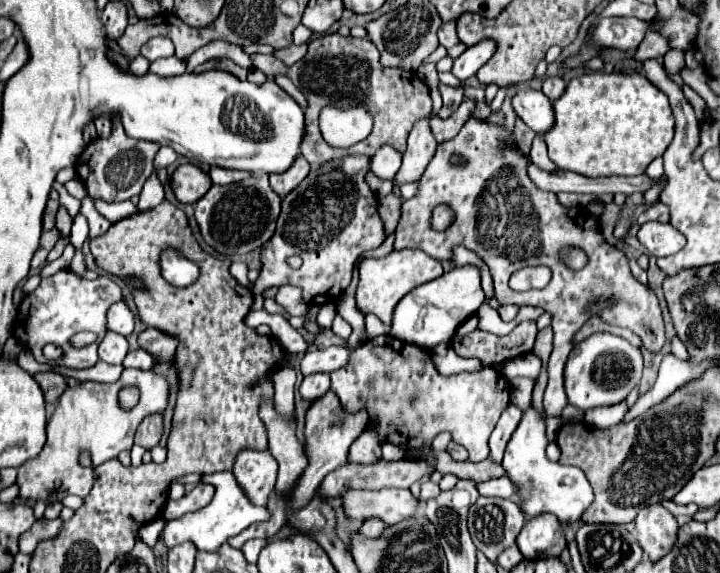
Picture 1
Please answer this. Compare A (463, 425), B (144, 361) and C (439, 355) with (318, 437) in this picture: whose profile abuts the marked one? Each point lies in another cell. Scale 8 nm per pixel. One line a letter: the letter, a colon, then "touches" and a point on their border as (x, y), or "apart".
A: touches (351, 411)
B: apart
C: apart

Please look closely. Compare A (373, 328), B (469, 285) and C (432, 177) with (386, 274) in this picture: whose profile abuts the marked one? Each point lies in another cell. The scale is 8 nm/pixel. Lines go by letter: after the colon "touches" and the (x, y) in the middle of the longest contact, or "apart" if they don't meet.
A: touches (378, 318)
B: touches (409, 292)
C: touches (421, 250)

